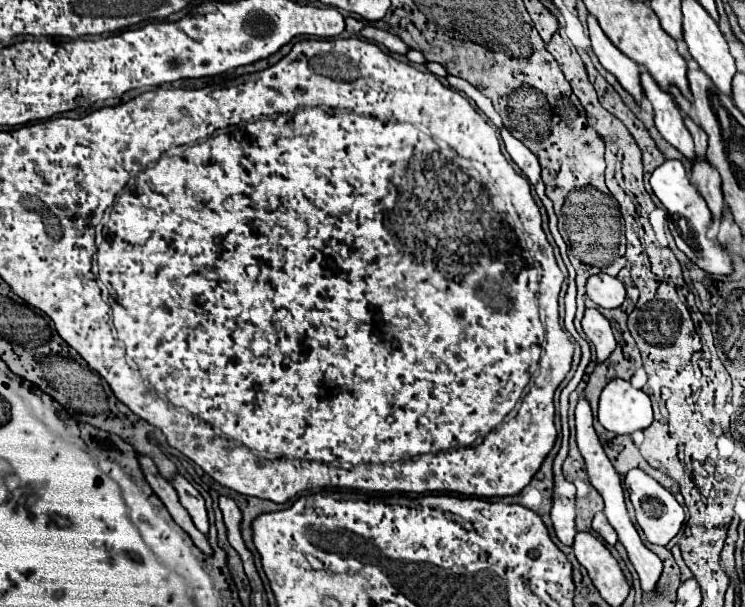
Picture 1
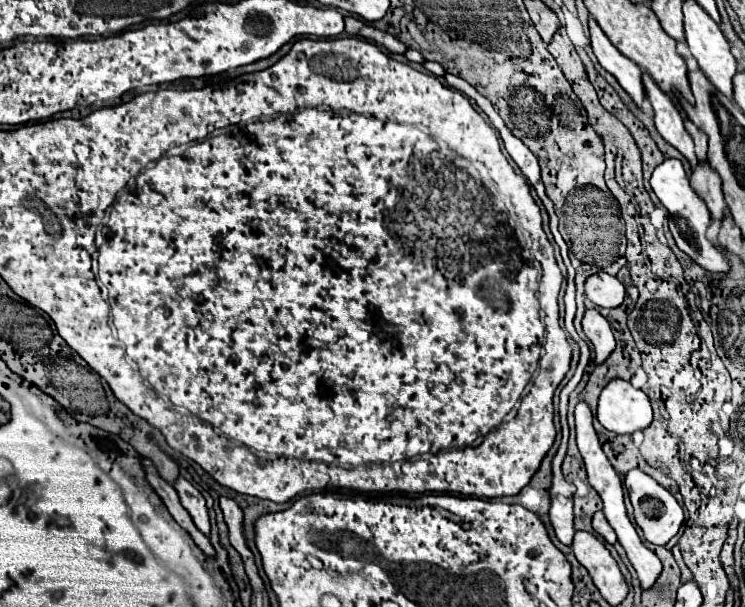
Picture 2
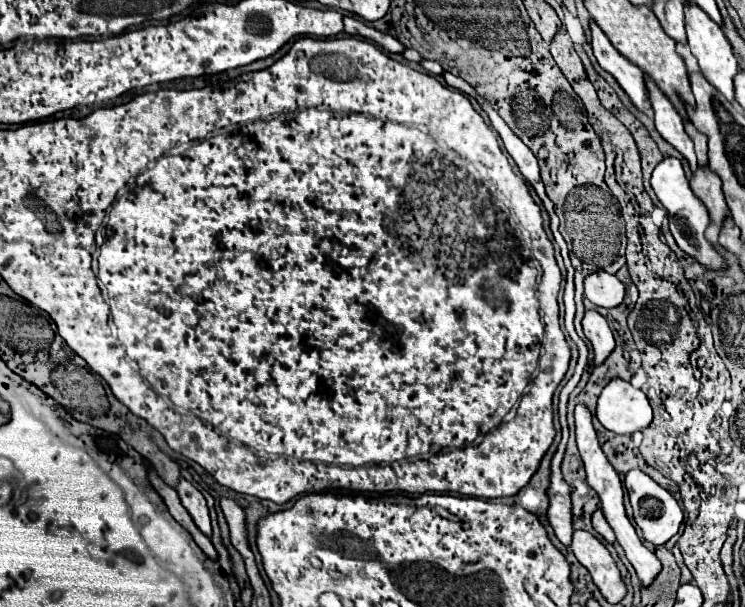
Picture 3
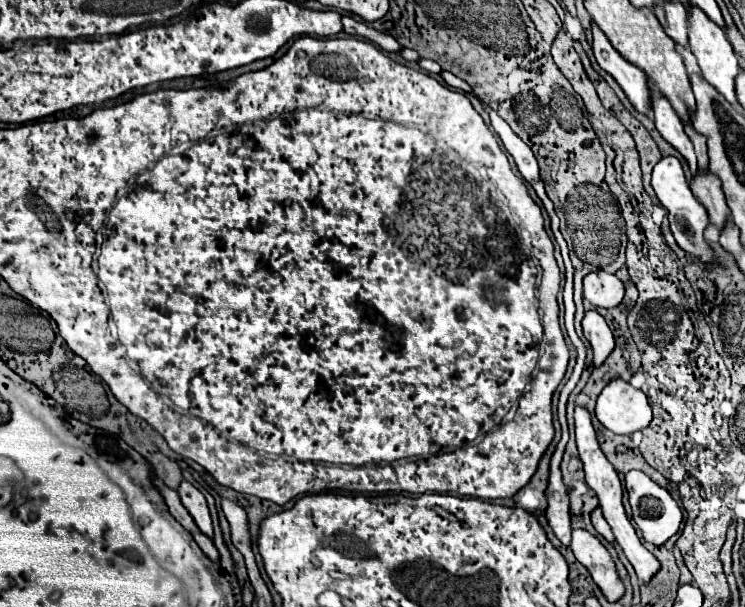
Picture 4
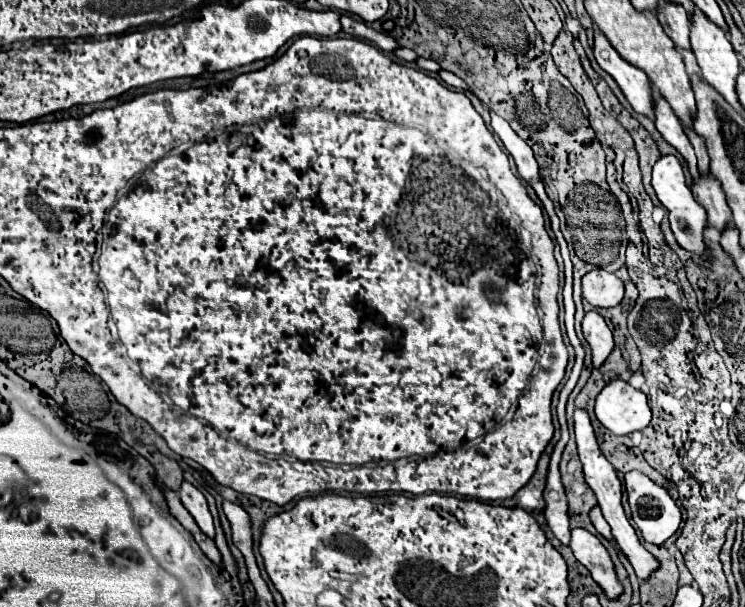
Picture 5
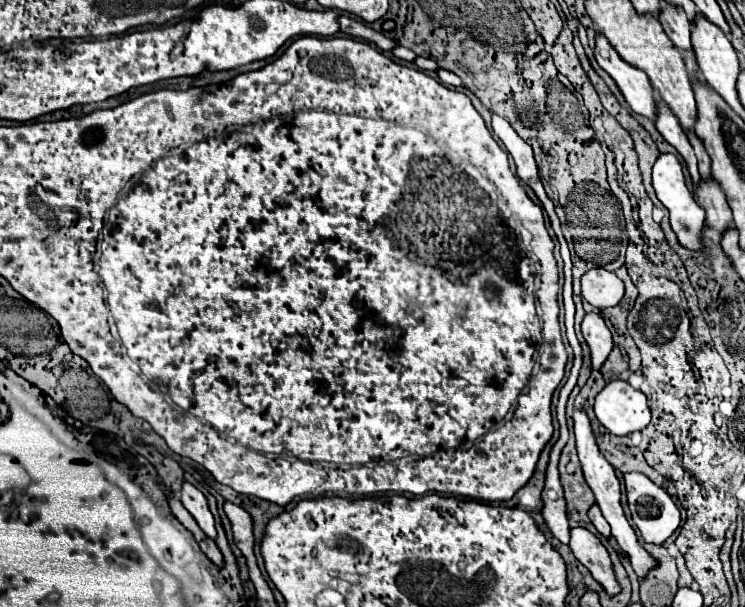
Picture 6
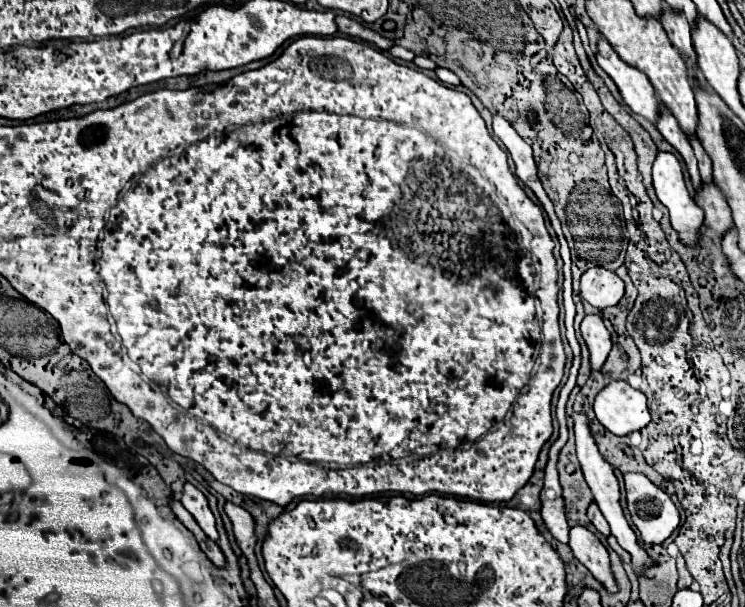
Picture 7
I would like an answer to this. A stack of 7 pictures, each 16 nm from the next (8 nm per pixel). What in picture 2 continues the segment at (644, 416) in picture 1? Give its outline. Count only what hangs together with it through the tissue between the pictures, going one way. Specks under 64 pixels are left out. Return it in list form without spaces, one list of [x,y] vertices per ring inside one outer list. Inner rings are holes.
[[[616,378],[608,382],[608,386],[600,394],[596,418],[606,430],[612,430],[616,434],[632,434],[650,426],[650,400],[630,382]]]

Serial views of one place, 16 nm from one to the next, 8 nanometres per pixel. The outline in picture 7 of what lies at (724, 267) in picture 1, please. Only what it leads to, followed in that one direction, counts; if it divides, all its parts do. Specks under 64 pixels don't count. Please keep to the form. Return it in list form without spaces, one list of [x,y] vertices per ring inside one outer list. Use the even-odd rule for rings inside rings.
[[[658,152],[652,166],[652,182],[658,200],[668,208],[674,230],[680,232],[682,242],[694,242],[702,226],[702,210],[690,200],[684,184],[684,174],[678,158],[670,152]]]

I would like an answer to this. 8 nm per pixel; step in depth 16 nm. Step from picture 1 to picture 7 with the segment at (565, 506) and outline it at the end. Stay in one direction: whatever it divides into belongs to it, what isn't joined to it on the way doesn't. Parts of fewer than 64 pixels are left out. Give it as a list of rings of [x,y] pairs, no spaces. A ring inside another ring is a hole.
[[[554,478],[554,488],[548,488],[548,486],[542,488],[540,502],[542,502],[540,514],[542,514],[542,520],[544,520],[546,528],[550,530],[550,534],[558,542],[568,542],[568,530],[570,530],[570,526],[568,526],[566,516],[564,516],[562,490],[560,490],[556,478]]]

